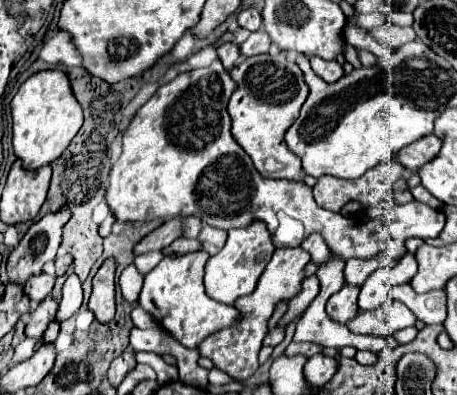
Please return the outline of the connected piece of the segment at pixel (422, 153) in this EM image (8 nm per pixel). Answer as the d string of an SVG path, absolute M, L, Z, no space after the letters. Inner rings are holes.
M426 135L402 149L394 161L398 161L408 171L418 171L422 165L432 161L440 151L440 139L436 135Z

